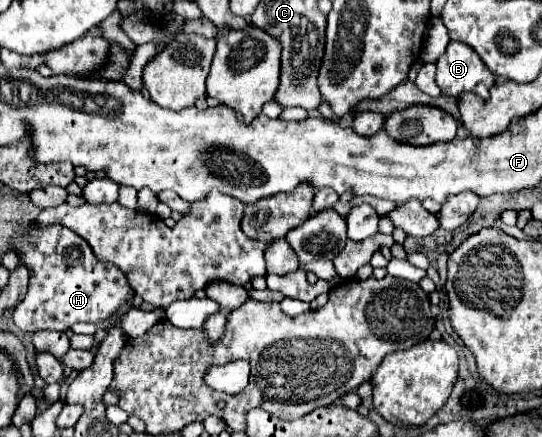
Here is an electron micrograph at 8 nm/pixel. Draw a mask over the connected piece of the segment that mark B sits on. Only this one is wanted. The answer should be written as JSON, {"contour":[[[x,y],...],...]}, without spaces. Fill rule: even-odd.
{"contour":[[[450,42],[436,66],[436,82],[446,96],[474,92],[488,98],[488,90],[496,84],[496,74],[490,74],[490,70],[482,66],[482,58],[462,42]]]}

